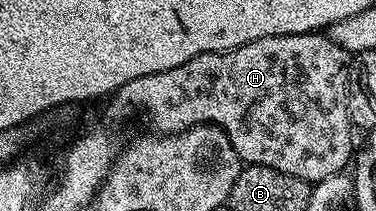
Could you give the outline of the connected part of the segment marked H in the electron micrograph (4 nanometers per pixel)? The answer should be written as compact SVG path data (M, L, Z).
M309 33L307 35L275 35L274 37L262 37L258 41L250 41L241 47L235 47L233 51L211 51L202 53L186 65L178 65L174 69L166 69L162 73L150 73L146 77L138 77L126 85L122 85L119 91L115 92L114 100L124 111L141 111L150 122L153 123L155 130L160 133L175 133L185 131L188 127L196 127L199 123L213 123L215 127L220 127L226 133L230 145L234 145L234 153L245 164L257 163L270 169L278 169L282 173L290 173L294 177L302 177L309 183L315 185L331 175L341 174L344 167L349 166L350 160L354 155L352 147L352 134L354 128L350 121L348 112L348 61L350 53L342 49L326 33Z

